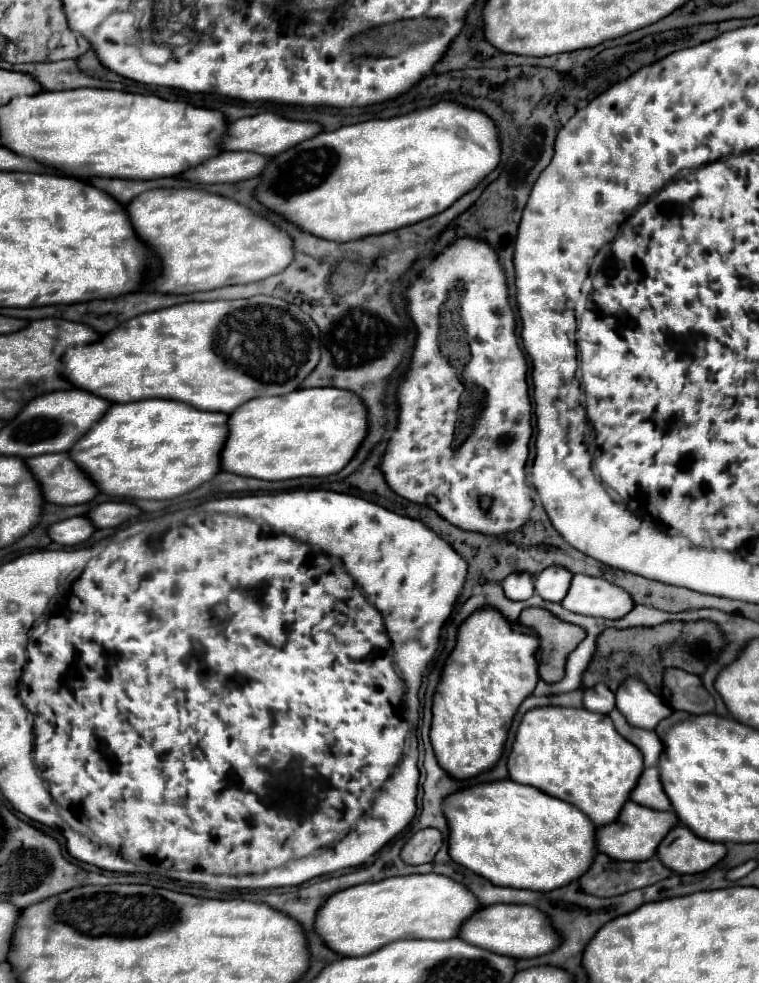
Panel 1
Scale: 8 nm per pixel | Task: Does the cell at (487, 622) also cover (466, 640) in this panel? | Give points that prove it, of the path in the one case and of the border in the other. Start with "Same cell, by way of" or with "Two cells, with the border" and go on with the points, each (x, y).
Same cell, by way of (466, 635)

